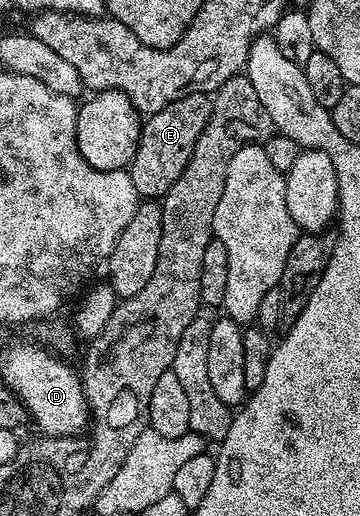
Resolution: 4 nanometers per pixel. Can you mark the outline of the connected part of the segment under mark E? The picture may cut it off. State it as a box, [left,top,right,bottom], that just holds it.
[127,95,212,200]

